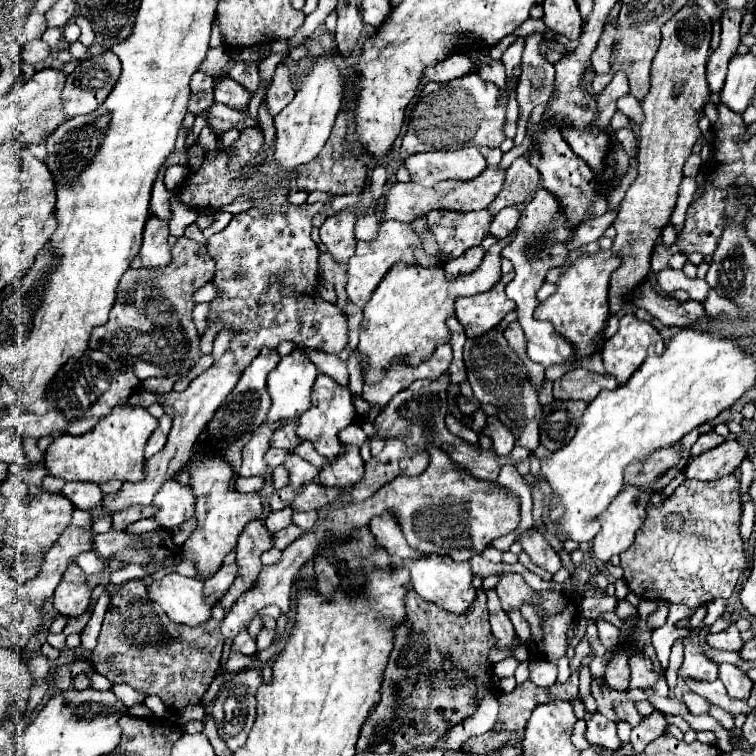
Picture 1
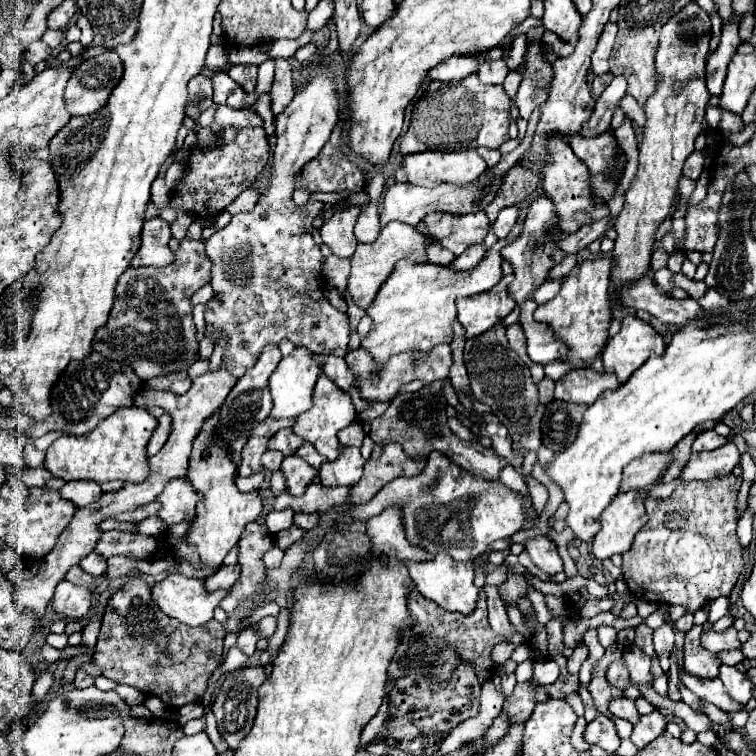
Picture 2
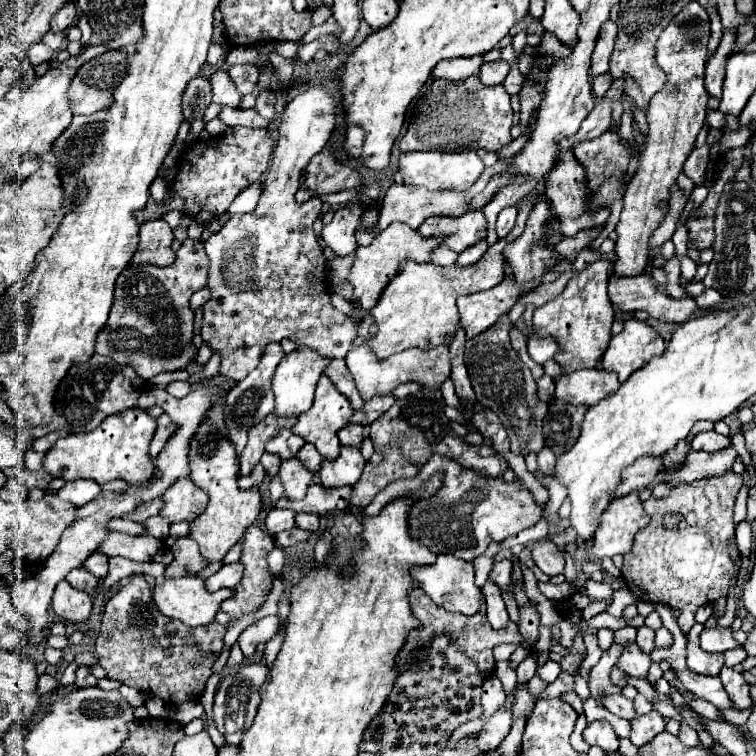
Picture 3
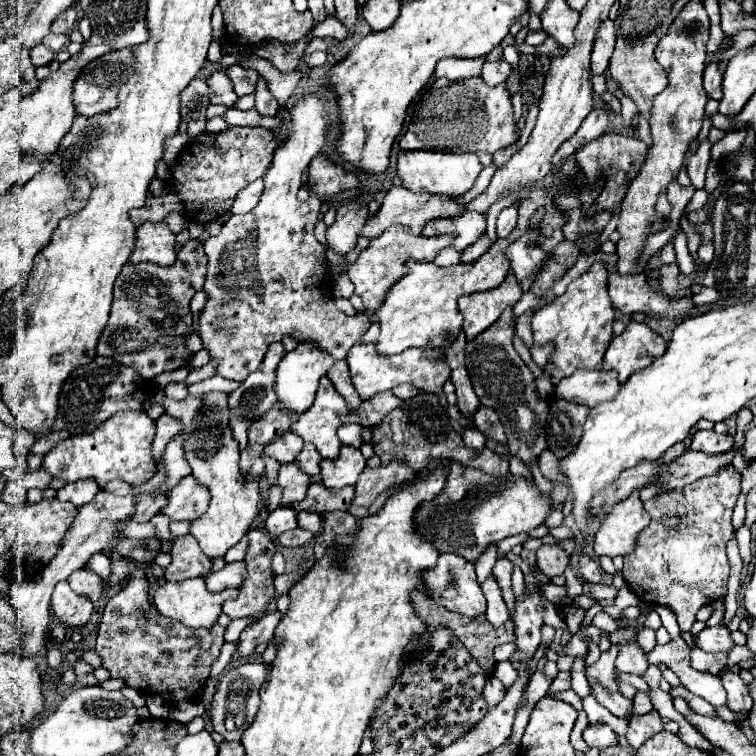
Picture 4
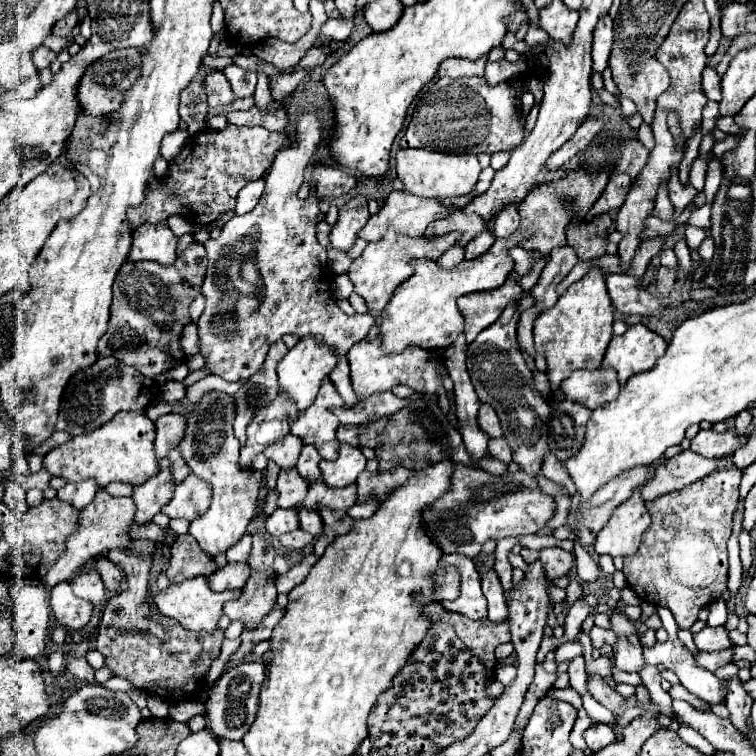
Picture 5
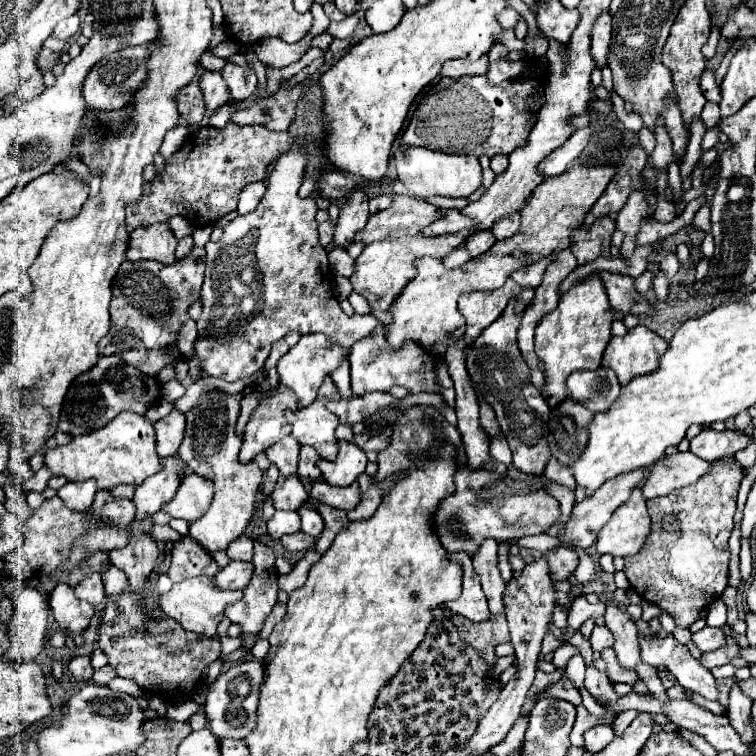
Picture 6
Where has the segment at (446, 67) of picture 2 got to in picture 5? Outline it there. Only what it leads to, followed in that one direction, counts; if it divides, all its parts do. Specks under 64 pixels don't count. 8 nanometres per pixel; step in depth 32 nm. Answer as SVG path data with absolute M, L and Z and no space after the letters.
M486 56L478 60L462 60L462 58L450 58L444 60L438 76L450 76L450 78L462 78L462 76L484 76L484 66L486 66Z

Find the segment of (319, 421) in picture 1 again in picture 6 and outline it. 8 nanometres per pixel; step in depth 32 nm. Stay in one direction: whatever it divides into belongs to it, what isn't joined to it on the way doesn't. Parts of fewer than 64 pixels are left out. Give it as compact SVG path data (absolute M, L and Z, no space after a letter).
M328 376L320 386L318 398L296 412L286 410L286 418L292 426L292 436L300 442L300 446L312 446L320 458L334 460L338 452L338 440L334 430L338 426L338 416L326 408L328 402L340 400L332 378Z

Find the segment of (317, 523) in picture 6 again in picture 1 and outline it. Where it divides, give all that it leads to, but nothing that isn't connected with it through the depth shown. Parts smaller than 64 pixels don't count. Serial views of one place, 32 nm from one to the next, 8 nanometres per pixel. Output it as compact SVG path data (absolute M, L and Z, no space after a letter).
M294 512L294 524L304 528L304 530L312 530L314 524L318 522L318 512Z

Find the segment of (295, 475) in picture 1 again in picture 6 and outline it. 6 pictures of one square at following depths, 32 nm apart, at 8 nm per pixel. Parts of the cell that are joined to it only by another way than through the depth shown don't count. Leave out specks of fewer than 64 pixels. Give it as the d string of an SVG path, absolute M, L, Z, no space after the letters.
M280 476L272 492L272 504L276 510L298 510L306 500L308 494L298 476L292 476L292 480L284 480Z

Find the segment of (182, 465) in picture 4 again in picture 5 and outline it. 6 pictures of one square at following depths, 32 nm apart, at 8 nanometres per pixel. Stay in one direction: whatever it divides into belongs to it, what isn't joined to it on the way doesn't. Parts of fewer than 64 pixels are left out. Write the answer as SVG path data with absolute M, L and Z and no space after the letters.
M174 448L170 454L168 454L168 458L172 460L172 474L176 476L176 484L180 482L180 480L184 480L184 476L188 476L190 474L190 468L186 466L186 462L182 460L182 456L180 456L180 450L178 448Z

